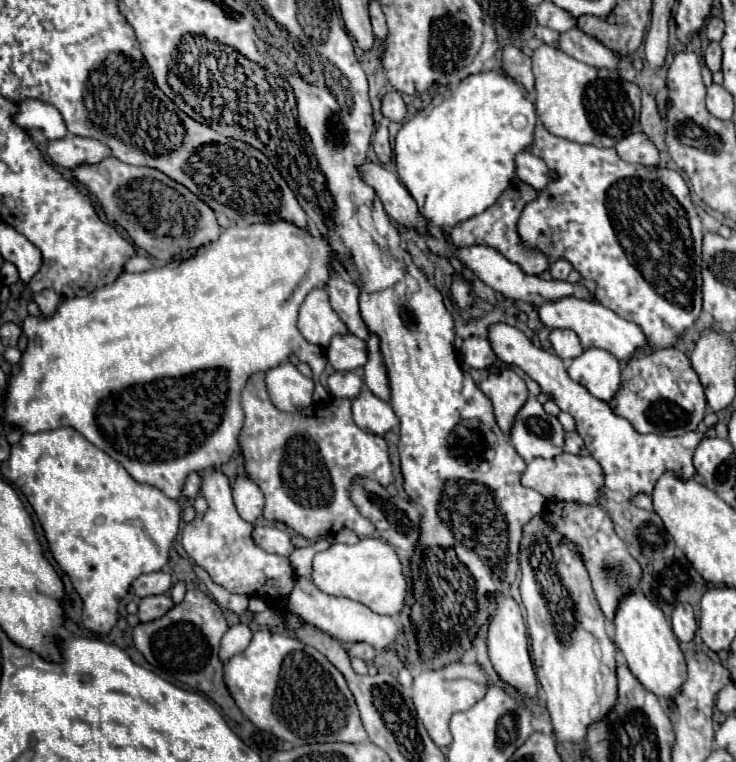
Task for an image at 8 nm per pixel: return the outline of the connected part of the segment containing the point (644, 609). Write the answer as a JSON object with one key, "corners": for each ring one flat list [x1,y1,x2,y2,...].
{"corners":[[631,593,621,601,615,615,615,643,621,649,629,671,647,691,661,699,673,699,681,693,681,687,687,679,685,655,663,611,641,593]]}

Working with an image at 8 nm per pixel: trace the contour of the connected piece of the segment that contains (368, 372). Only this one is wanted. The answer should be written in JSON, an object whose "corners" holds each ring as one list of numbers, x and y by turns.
{"corners":[[375,335,369,337,369,361,361,369,363,383,381,399,389,401,389,383,387,383,387,371,381,361,379,353,379,339]]}

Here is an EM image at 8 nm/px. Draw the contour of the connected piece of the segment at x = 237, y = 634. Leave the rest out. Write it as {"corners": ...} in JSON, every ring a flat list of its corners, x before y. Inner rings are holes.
{"corners":[[235,625,235,627,229,627,229,631,223,635,221,639,221,647,219,647,219,659,223,663,227,663,233,655,241,653,243,649,247,649,251,641,251,629,247,625]]}

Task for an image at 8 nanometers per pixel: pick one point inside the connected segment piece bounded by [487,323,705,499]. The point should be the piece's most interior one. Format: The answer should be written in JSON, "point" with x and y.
{"point":[632,462]}

